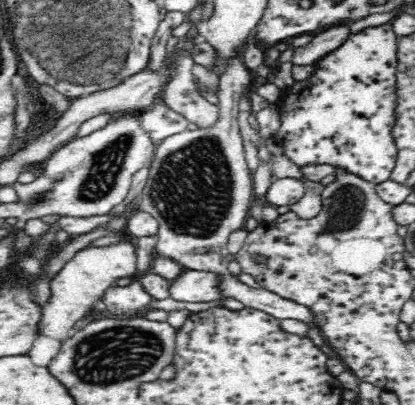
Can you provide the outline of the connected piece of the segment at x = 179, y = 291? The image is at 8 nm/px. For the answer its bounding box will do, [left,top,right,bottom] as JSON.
[169,270,220,302]

